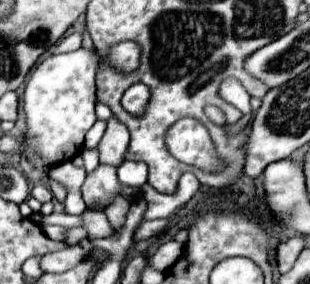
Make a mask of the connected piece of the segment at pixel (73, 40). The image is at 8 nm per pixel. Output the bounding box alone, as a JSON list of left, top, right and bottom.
[53,30,83,54]

